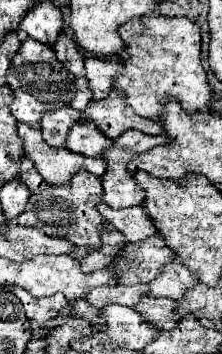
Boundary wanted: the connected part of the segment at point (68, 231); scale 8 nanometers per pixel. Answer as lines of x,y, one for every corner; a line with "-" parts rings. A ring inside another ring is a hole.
80,171
72,177
68,187
50,187
42,193
32,193
26,209
22,215
18,215
18,225
30,225
34,229
40,229
42,233
50,237
62,237
68,239
74,245
84,245
90,249
100,249
100,227
106,227
104,217
98,213
96,205
102,201
102,179
98,175
92,175
88,171

